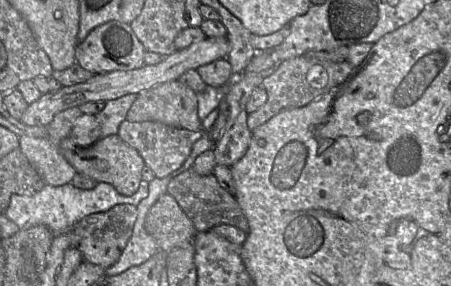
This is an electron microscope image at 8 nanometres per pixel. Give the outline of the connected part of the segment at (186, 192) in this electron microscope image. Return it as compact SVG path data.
M193 169L185 170L171 179L167 186L167 193L176 200L192 221L197 233L207 232L218 225L231 225L246 234L249 232L248 221L235 197L224 190L212 174L202 176Z

